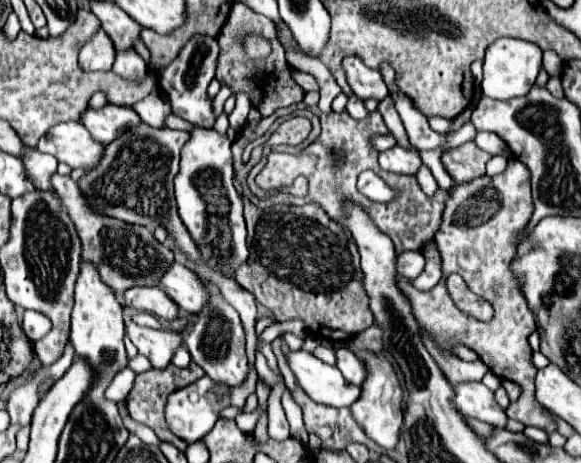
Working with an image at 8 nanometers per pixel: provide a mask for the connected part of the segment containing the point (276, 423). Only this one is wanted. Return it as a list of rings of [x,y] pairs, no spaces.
[[[283,378],[272,388],[268,397],[268,435],[276,441],[284,441],[290,437],[288,421],[281,405],[281,397],[285,389]]]

